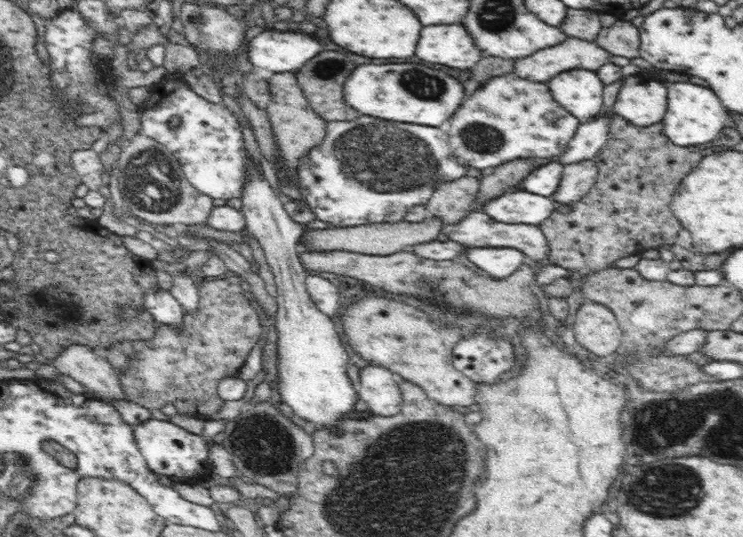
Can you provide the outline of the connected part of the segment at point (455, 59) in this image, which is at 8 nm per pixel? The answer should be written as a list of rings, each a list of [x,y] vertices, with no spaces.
[[[462,23],[426,26],[416,48],[416,56],[422,60],[460,70],[474,66],[482,58],[480,52]]]

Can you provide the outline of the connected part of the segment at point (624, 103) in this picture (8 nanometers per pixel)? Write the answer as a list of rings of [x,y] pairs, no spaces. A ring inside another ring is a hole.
[[[638,76],[624,79],[612,110],[638,127],[662,123],[666,114],[666,86],[656,78],[639,81]]]

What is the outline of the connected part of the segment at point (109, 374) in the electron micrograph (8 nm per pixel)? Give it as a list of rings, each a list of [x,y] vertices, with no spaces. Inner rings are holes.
[[[77,344],[63,349],[60,354],[55,354],[54,357],[53,365],[60,371],[60,375],[68,376],[84,386],[90,398],[95,397],[95,400],[106,403],[114,402],[114,400],[125,400],[118,371],[106,358],[102,358],[99,352],[94,352],[86,346]]]

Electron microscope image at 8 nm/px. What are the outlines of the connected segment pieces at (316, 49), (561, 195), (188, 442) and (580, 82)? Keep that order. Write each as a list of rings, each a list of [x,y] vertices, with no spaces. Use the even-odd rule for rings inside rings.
[[[265,30],[248,42],[247,58],[258,68],[267,68],[275,73],[292,73],[322,50],[324,48],[318,38],[304,32]]]
[[[593,159],[564,164],[560,186],[552,194],[558,208],[567,208],[580,200],[598,178],[598,166]]]
[[[149,419],[132,427],[138,451],[154,473],[163,474],[175,481],[189,482],[200,482],[203,477],[211,475],[208,461],[210,447],[200,435],[190,433],[170,421],[158,419]]]
[[[581,68],[567,70],[557,74],[547,83],[556,102],[582,122],[596,118],[605,109],[605,84],[596,71]]]

